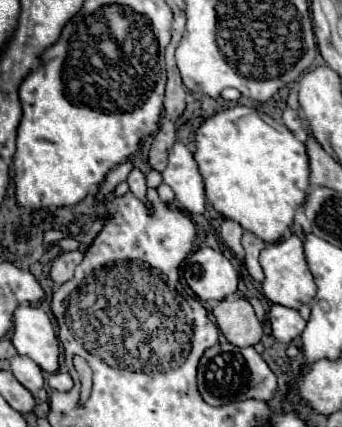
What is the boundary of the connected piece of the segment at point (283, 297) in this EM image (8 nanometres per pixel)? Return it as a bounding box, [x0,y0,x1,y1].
[260,235,316,309]

